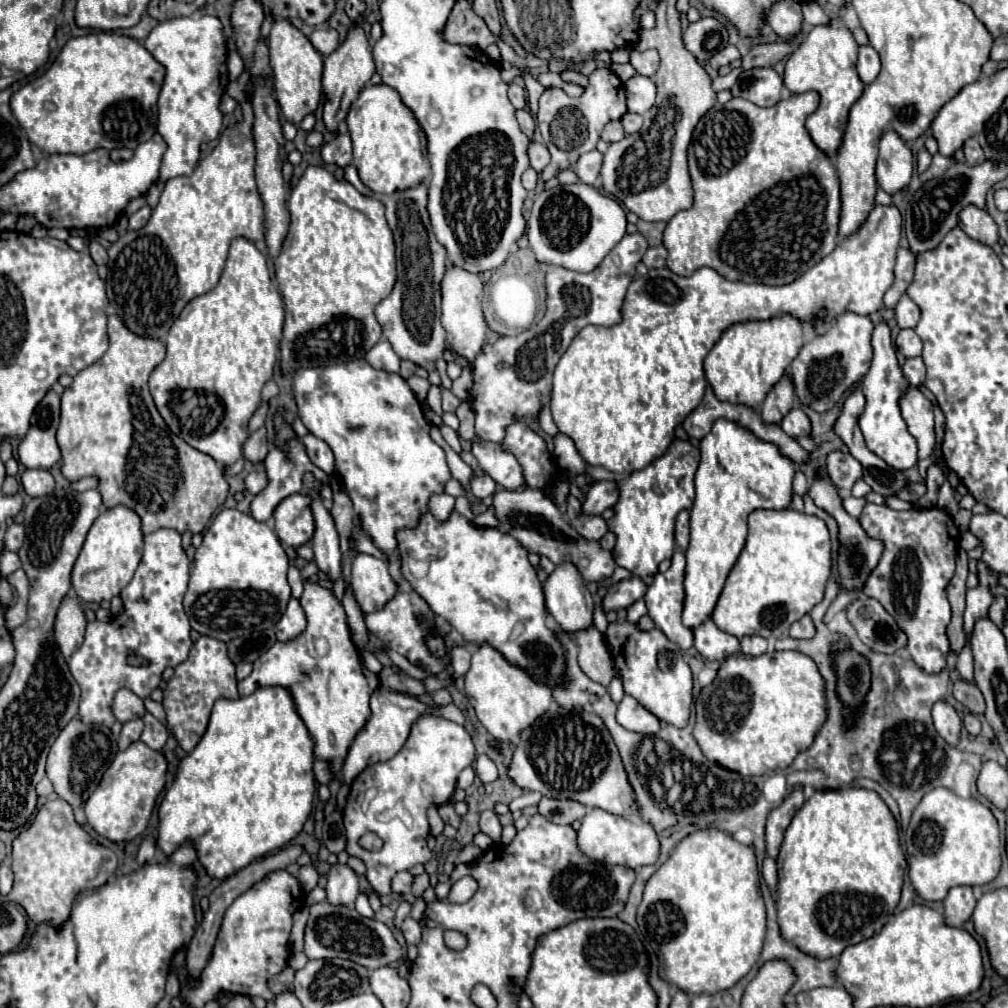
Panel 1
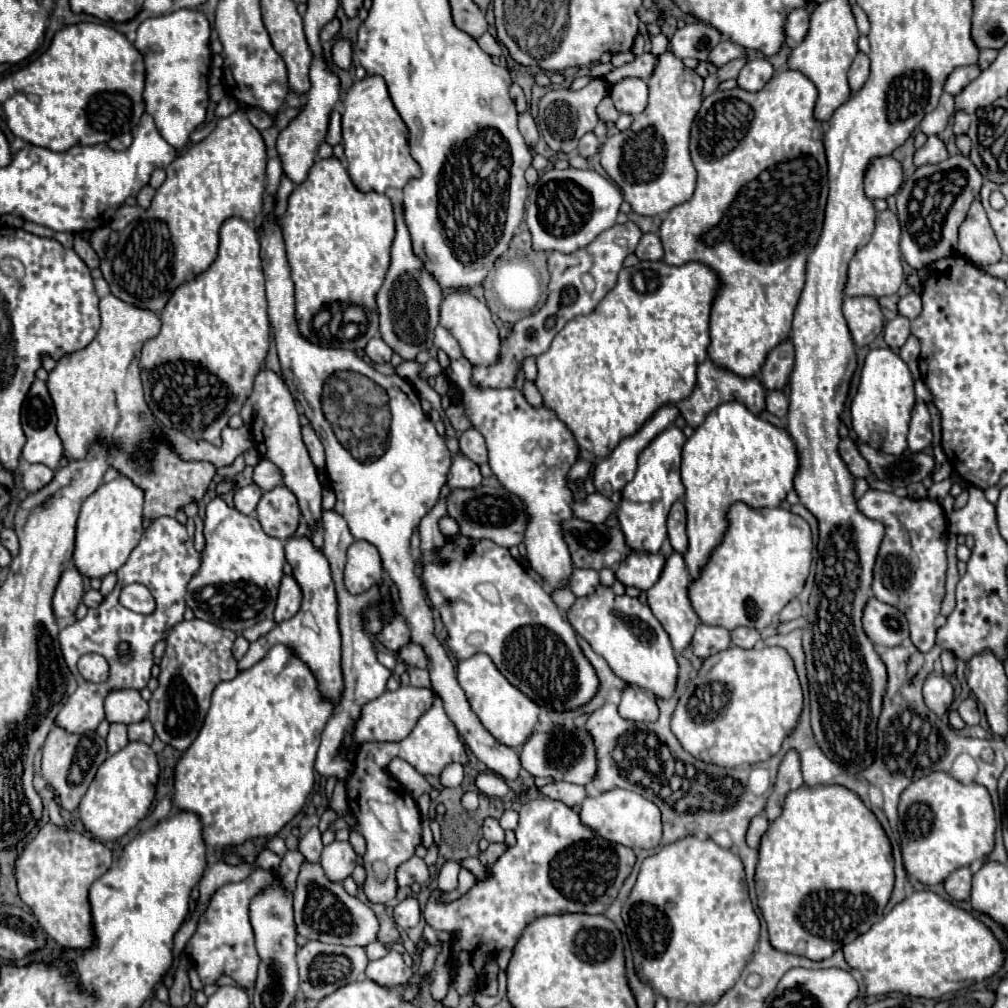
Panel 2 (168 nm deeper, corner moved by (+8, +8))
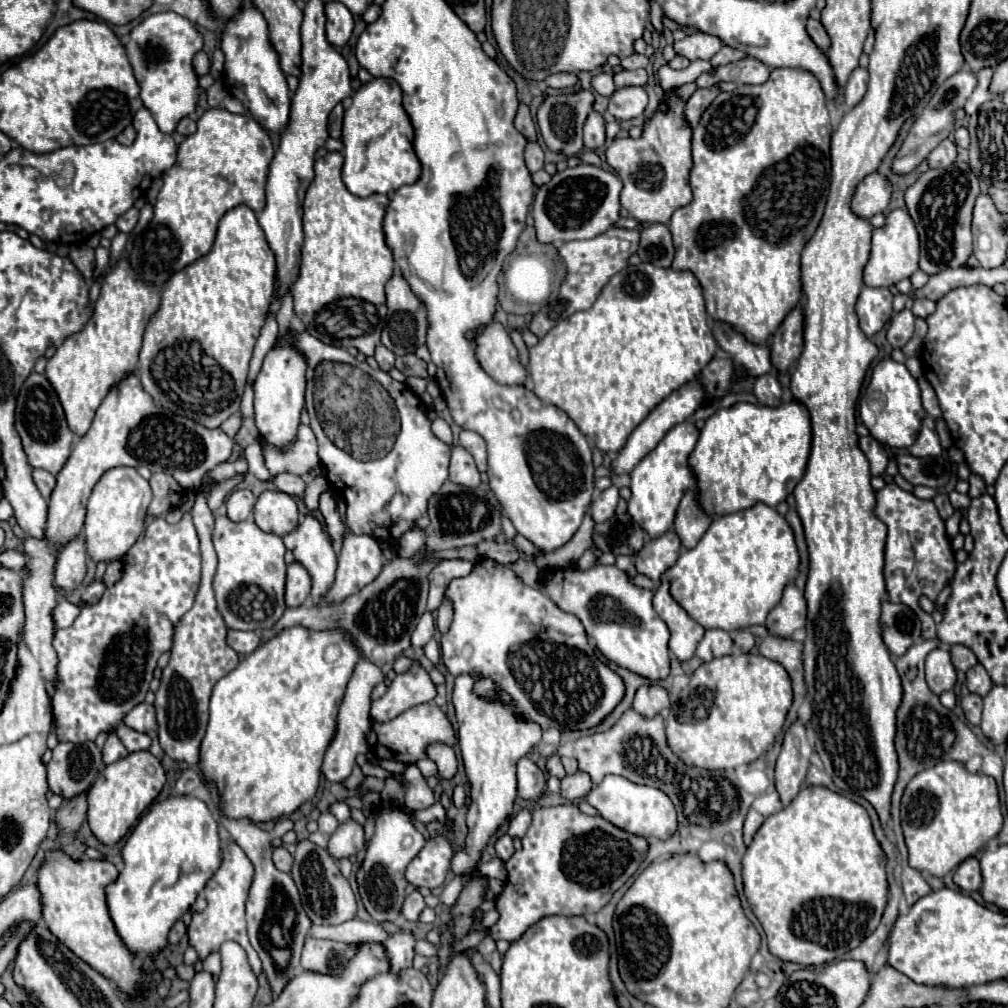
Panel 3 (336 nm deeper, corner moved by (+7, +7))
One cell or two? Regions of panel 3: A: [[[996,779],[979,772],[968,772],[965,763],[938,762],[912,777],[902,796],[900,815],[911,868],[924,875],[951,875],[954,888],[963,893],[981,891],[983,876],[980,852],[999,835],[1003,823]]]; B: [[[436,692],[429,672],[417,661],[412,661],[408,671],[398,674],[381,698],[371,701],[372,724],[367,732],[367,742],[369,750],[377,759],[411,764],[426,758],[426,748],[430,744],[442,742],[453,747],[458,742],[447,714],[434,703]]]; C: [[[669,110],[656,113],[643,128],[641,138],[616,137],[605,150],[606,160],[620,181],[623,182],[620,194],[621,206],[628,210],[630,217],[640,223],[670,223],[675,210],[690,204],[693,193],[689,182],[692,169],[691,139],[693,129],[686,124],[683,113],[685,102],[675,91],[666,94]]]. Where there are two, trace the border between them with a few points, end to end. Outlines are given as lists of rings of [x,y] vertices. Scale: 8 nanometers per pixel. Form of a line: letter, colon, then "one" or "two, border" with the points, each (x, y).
A: two, border (977, 855), (973, 854), (964, 859), (952, 871), (951, 875)
B: two, border (433, 702), (427, 701), (413, 705), (388, 721), (378, 722), (372, 720)
C: one

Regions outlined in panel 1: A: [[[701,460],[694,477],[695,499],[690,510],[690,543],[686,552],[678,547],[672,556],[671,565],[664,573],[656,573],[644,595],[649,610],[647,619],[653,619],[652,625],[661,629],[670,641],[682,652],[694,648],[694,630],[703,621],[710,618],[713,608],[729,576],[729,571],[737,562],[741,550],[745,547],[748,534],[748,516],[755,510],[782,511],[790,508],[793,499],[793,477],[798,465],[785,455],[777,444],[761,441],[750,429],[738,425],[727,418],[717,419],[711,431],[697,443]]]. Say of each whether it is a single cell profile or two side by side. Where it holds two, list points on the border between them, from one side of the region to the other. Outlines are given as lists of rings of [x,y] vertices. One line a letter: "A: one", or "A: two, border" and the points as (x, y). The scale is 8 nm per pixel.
A: two, border (685, 552), (684, 600), (681, 621), (686, 626), (694, 629)

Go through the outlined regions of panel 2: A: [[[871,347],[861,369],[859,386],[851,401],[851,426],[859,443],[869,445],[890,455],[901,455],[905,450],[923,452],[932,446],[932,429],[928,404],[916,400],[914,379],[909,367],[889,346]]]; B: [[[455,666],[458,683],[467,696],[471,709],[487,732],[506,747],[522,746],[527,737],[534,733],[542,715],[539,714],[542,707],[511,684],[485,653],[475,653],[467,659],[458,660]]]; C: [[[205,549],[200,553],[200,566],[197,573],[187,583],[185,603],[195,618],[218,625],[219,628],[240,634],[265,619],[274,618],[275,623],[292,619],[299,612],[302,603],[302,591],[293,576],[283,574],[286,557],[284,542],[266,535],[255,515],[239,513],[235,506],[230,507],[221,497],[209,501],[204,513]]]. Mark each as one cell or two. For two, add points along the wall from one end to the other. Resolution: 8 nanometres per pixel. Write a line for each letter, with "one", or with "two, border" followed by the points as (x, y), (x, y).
A: two, border (916, 400), (910, 411), (910, 419), (907, 425), (906, 442), (908, 449)
B: one
C: two, border (284, 575), (280, 580), (277, 591), (273, 612), (274, 617)

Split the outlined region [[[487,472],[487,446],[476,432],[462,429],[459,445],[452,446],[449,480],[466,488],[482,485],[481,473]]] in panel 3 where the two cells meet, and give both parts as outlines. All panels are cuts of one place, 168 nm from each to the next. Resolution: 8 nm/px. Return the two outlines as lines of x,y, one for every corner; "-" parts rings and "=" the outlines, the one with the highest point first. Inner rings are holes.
462,429
459,434
459,445
472,454
479,472
487,472
487,446
482,437
476,432
=
460,445
452,446
449,480
459,486
472,488
482,485
480,475
472,454

